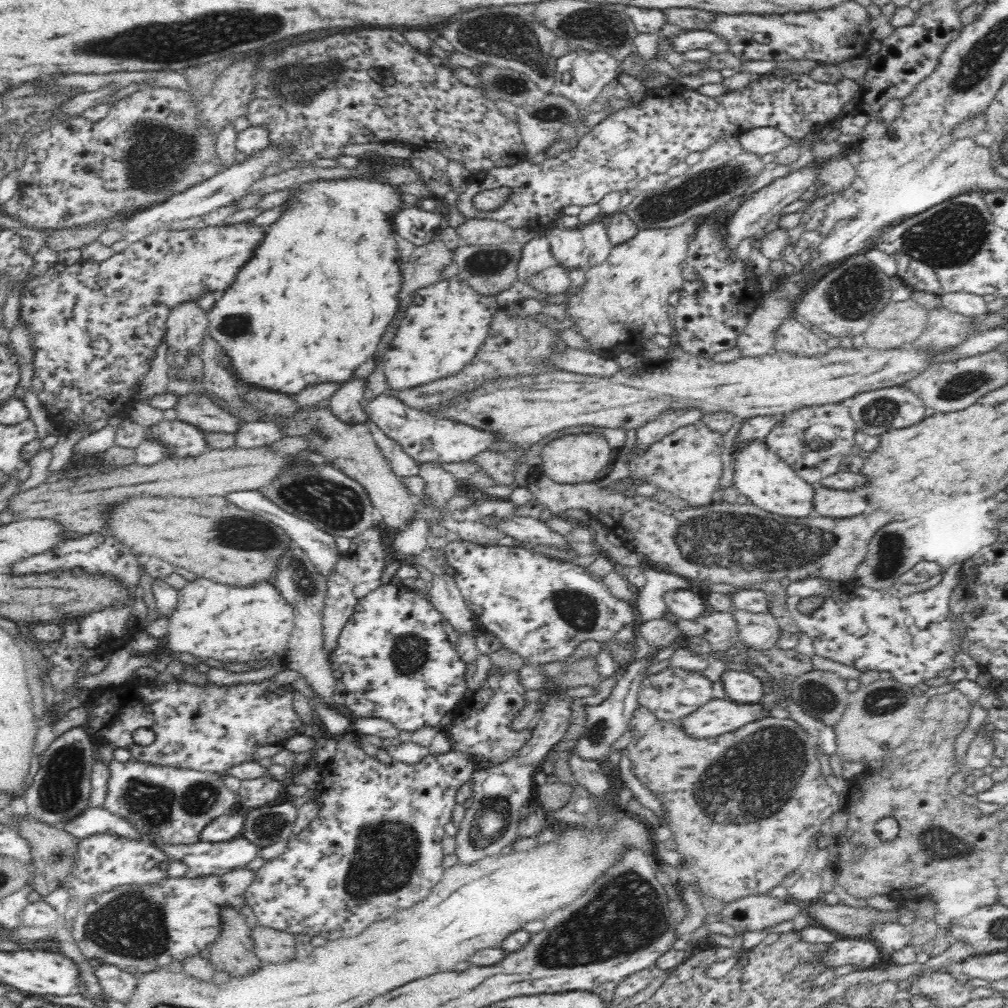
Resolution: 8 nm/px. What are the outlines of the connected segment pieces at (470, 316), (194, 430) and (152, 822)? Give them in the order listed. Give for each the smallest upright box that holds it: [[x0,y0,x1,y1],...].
[[384,276,491,388],[144,419,212,457],[104,756,237,845]]

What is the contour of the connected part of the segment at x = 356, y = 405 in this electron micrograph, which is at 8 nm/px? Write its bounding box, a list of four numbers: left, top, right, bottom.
[329,380,370,423]

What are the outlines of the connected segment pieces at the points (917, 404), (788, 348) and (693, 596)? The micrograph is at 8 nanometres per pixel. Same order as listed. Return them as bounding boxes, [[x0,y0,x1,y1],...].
[[848,385,927,438],[775,316,831,356],[662,590,709,620]]

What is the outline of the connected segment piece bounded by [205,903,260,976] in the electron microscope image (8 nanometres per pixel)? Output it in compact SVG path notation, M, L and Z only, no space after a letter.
M229 903L222 907L220 934L217 940L208 946L205 954L210 954L208 958L216 969L224 970L232 976L240 976L258 966L260 960L254 954L251 928L240 910Z

